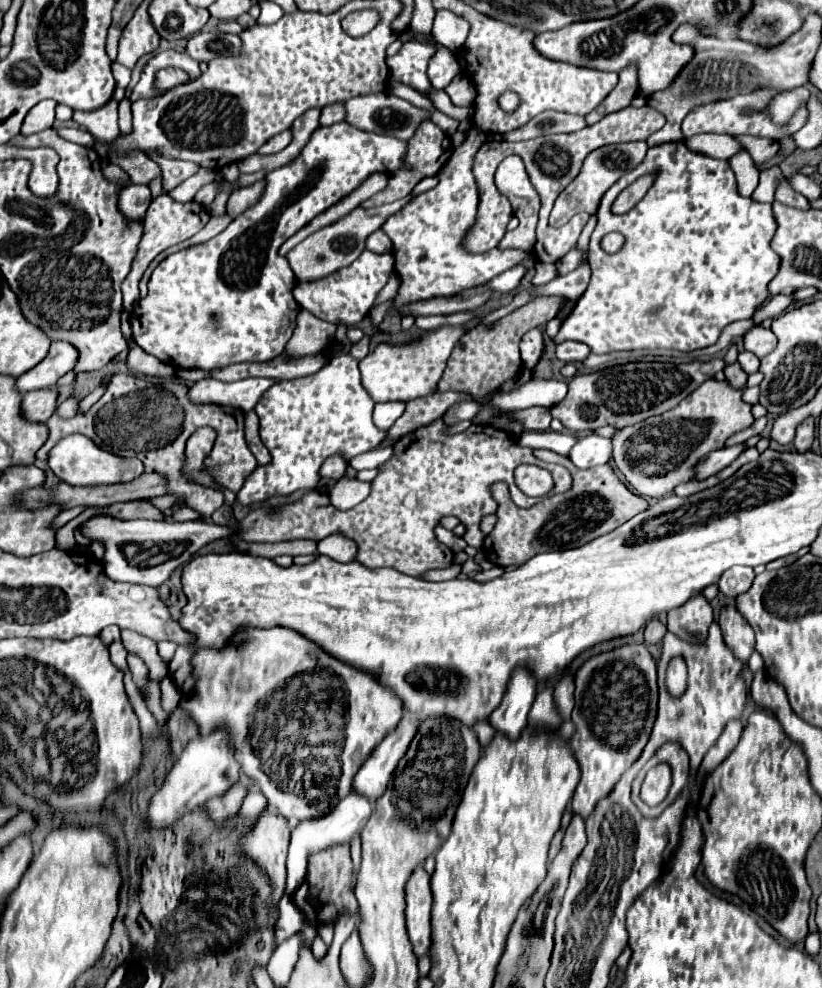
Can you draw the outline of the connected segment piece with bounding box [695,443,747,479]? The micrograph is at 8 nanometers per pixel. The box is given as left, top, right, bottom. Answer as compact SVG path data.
M739 443L739 445L733 445L733 447L723 447L723 449L711 451L703 461L697 463L697 467L695 467L695 479L705 479L709 475L719 473L723 467L731 465L745 449L747 449L747 445Z

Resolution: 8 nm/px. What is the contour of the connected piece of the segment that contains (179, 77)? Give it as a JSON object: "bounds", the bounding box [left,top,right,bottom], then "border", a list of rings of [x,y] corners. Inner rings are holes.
{"bounds":[155,67,189,91],"border":[[[167,67],[167,69],[161,69],[157,75],[155,75],[155,87],[159,91],[167,91],[167,89],[173,89],[177,85],[183,85],[189,81],[189,75],[181,69],[175,69],[175,67]]]}

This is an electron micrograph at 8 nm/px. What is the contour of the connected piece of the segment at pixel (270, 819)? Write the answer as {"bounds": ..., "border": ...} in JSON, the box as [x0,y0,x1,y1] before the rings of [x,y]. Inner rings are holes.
{"bounds":[241,811,289,907],"border":[[[263,811],[257,827],[241,837],[241,847],[249,857],[253,857],[269,877],[272,893],[269,907],[276,907],[285,895],[287,869],[285,857],[289,847],[289,823],[281,815]]]}

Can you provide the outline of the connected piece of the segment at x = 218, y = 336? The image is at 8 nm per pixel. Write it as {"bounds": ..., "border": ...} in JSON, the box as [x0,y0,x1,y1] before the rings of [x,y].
{"bounds":[130,123,407,371],"border":[[[335,123],[335,125],[329,125],[329,127],[321,127],[317,129],[311,139],[307,141],[307,145],[301,149],[301,153],[289,161],[287,165],[279,167],[279,169],[273,169],[269,171],[269,175],[265,177],[265,189],[263,189],[263,195],[259,197],[259,201],[255,203],[255,207],[251,205],[249,209],[245,209],[241,215],[237,215],[219,235],[215,235],[213,239],[209,239],[207,243],[201,243],[201,245],[193,245],[189,249],[183,249],[179,253],[173,253],[169,255],[165,261],[161,261],[155,271],[151,273],[151,279],[149,279],[149,293],[145,299],[141,299],[136,304],[134,310],[130,316],[130,323],[132,328],[132,337],[147,353],[157,355],[157,359],[163,359],[167,361],[169,365],[173,367],[199,367],[199,369],[207,369],[207,371],[213,371],[213,369],[223,369],[223,367],[229,367],[233,363],[263,363],[263,361],[271,361],[275,357],[279,357],[287,345],[287,341],[291,339],[293,335],[293,329],[295,329],[295,319],[297,319],[297,313],[299,313],[299,303],[293,299],[293,289],[297,285],[297,279],[289,267],[289,263],[285,261],[285,257],[279,257],[277,251],[279,247],[293,235],[297,233],[301,227],[305,227],[313,217],[317,217],[319,213],[327,211],[329,207],[333,207],[337,201],[341,201],[343,197],[347,197],[351,191],[355,191],[369,175],[373,173],[387,173],[387,175],[393,175],[395,171],[399,171],[401,167],[405,167],[403,163],[403,157],[407,155],[407,143],[401,141],[401,139],[395,139],[395,137],[389,137],[389,135],[377,135],[377,133],[369,133],[369,131],[361,131],[349,123]]]}

